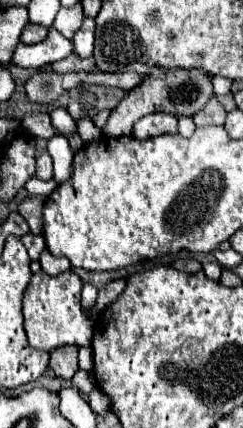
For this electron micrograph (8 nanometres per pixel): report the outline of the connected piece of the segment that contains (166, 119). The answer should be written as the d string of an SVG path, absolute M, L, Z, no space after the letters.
M152 113L148 117L142 117L132 131L132 135L138 139L150 139L170 133L178 133L178 119L170 113Z

